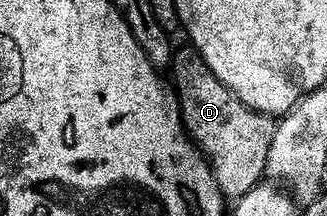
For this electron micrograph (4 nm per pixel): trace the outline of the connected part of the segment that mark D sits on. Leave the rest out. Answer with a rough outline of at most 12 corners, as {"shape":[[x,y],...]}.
{"shape":[[191,45],[172,86],[226,200],[262,182],[274,116],[239,101]]}

